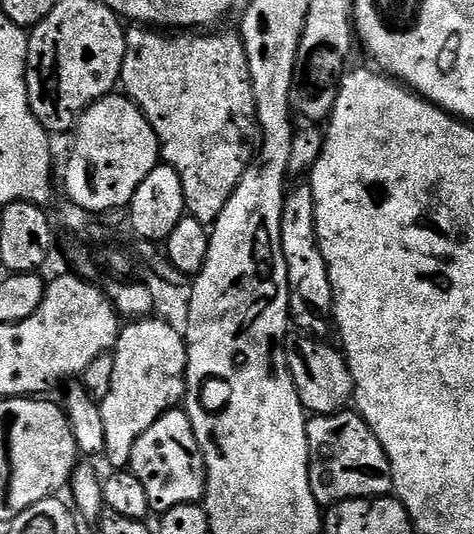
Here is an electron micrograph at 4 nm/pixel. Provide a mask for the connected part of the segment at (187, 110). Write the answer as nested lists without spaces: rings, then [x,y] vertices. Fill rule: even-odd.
[[[149,26],[130,27],[125,33],[125,57],[119,81],[124,95],[140,108],[155,130],[157,141],[161,143],[161,160],[173,167],[182,179],[186,213],[206,226],[212,225],[219,218],[223,206],[227,206],[259,144],[257,111],[245,43],[236,31],[216,32],[166,34]]]

